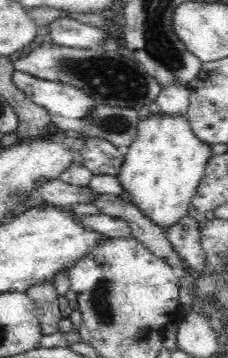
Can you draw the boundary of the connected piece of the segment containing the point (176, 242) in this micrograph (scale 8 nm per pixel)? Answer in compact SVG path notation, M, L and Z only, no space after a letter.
M185 215L165 232L174 252L193 270L203 271L207 261L201 248L200 222L190 215Z

